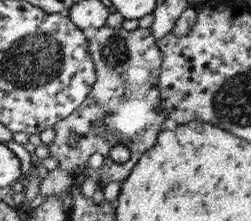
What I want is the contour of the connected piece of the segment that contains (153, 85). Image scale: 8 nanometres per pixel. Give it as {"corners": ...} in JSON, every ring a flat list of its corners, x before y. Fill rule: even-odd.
{"corners":[[107,25,98,28,95,35,88,40,87,52,94,64,94,83,85,100,69,116,62,118,52,126,54,139,47,144,47,149,49,157,57,158,57,167,73,176,85,168,89,156,95,153,102,155,105,158,105,166,103,166,103,172,97,183,98,188,94,189,102,190,107,182,124,180,137,159,155,144,156,134,165,124,168,124,166,111,160,108,158,87,162,54,150,28,137,27,135,30,128,31,123,28,110,28],[95,120,99,120,99,124,106,125,106,138,97,137,92,132,91,124],[113,144,123,144,129,149,129,158,123,164,115,164,115,168,113,168,112,162,107,160,109,149,113,148]]}

